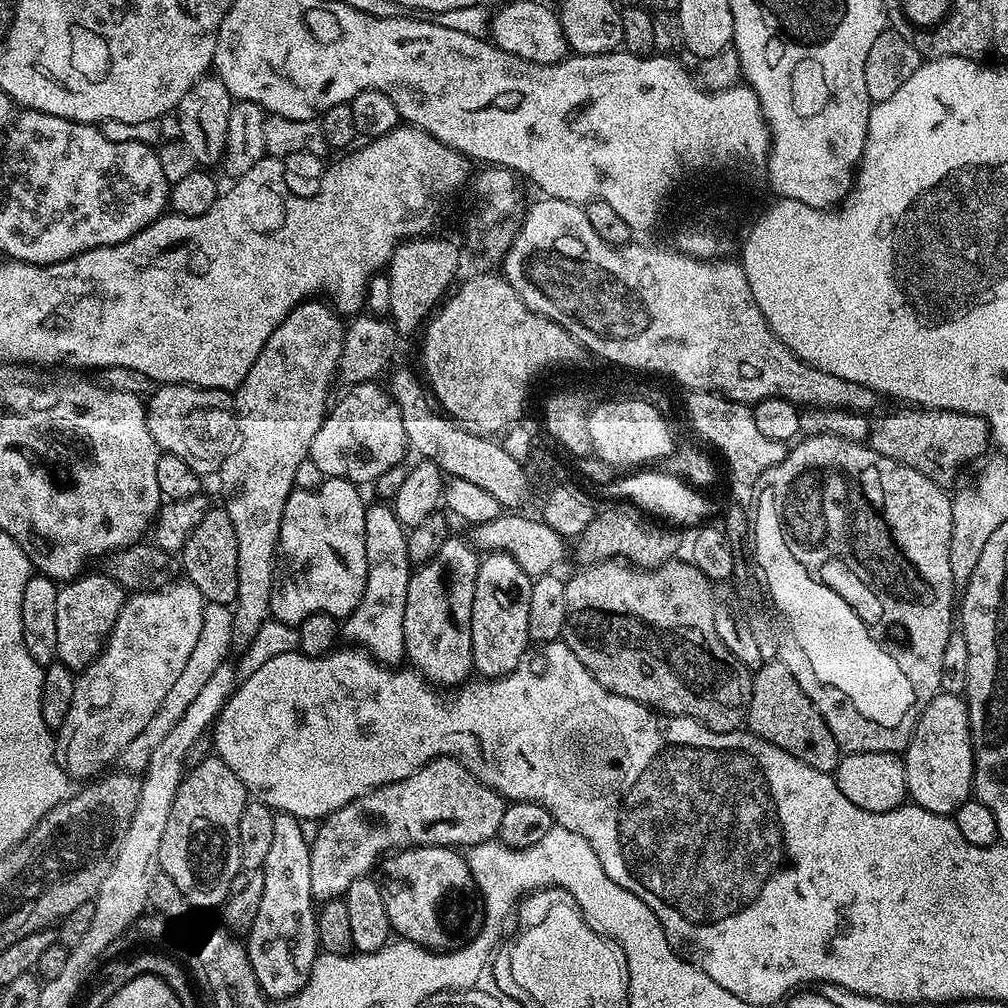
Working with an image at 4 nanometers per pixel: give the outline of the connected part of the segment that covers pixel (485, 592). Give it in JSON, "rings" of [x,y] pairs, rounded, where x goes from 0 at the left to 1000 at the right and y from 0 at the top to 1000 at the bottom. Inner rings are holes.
{"rings":[[[489,548],[477,555],[466,613],[468,662],[477,672],[495,675],[507,669],[521,655],[526,643],[524,622],[528,577],[529,572],[521,569],[512,555],[501,548]]]}

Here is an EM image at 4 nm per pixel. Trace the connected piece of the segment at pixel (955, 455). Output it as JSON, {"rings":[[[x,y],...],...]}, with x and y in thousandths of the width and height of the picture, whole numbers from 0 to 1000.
{"rings":[[[894,404],[864,418],[861,441],[876,453],[895,458],[919,470],[929,480],[940,482],[940,479],[956,464],[956,459],[972,453],[982,442],[983,426],[974,413],[961,409],[939,408],[933,406],[914,406]]]}

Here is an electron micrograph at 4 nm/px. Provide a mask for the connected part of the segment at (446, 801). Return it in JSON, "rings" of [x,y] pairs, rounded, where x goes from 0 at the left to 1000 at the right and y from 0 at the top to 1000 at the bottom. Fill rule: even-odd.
{"rings":[[[437,750],[425,758],[420,758],[414,766],[399,772],[390,778],[381,778],[378,782],[371,782],[368,786],[361,786],[355,792],[348,794],[343,800],[339,800],[333,806],[327,807],[326,810],[320,811],[316,814],[313,822],[313,831],[309,832],[310,850],[308,851],[308,881],[310,883],[310,892],[314,895],[322,893],[336,893],[344,885],[345,880],[355,871],[366,868],[370,863],[369,860],[376,858],[386,847],[392,847],[403,841],[412,841],[414,839],[467,839],[470,837],[483,837],[493,832],[496,820],[498,819],[498,808],[500,807],[501,793],[496,787],[491,786],[486,780],[482,780],[462,760],[458,760],[456,755],[446,750]]]}

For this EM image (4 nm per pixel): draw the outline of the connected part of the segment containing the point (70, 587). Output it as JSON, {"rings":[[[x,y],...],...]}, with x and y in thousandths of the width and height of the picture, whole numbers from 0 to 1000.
{"rings":[[[80,569],[68,575],[58,589],[58,641],[56,655],[72,665],[82,665],[99,649],[113,617],[125,598],[124,583],[105,570]]]}

